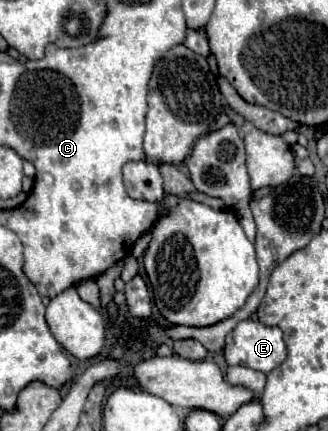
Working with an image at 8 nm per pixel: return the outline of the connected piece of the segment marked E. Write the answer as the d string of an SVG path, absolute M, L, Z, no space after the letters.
M244 320L240 322L228 336L226 336L226 348L224 348L224 358L228 366L246 366L258 372L268 374L276 366L280 366L286 360L286 344L284 344L284 334L280 328L270 328L260 324L258 320Z

